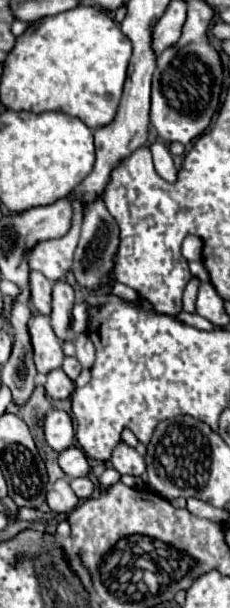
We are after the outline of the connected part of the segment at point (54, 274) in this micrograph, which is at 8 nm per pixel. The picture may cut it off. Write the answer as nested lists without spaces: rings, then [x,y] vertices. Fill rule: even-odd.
[[[75,197],[72,207],[71,231],[65,237],[37,243],[31,251],[27,251],[29,267],[35,271],[41,271],[49,281],[63,279],[73,263],[73,253],[79,241],[79,231],[81,231],[84,216],[83,201]]]

